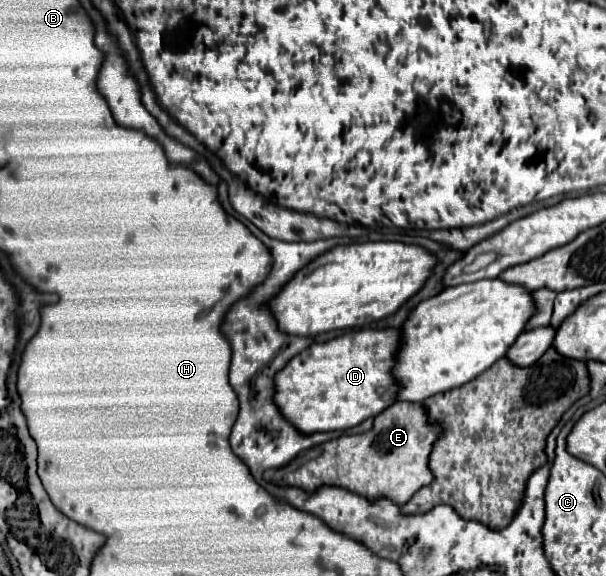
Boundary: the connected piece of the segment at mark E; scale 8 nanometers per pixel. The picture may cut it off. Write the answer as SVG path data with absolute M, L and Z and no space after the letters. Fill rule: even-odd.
M395 402L389 410L375 416L373 428L355 434L341 436L323 444L323 454L315 460L305 462L295 472L285 474L283 486L297 486L305 492L315 492L317 488L329 484L345 488L369 500L387 498L397 506L403 506L419 488L433 482L433 474L427 468L429 452L441 428L427 422L427 412L421 404Z

